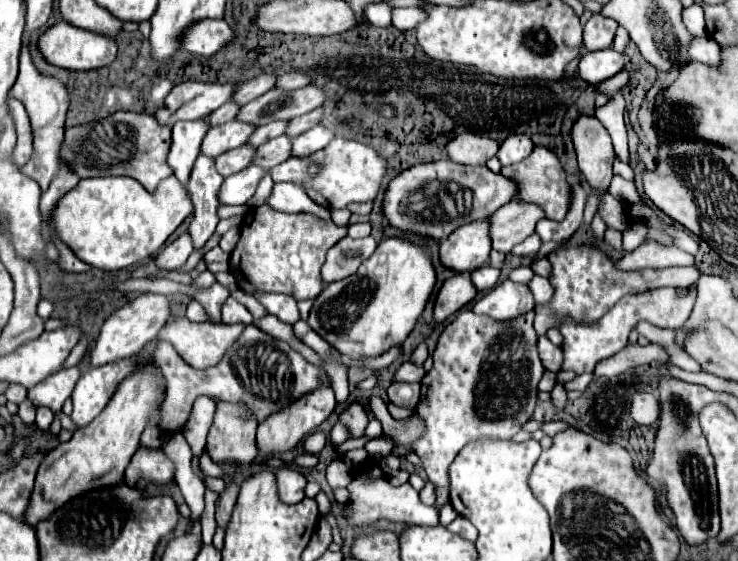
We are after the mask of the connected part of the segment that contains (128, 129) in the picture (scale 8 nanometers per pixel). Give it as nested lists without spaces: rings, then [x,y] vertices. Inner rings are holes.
[[[115,112],[103,120],[67,128],[61,158],[67,158],[71,170],[75,170],[81,178],[129,176],[141,182],[147,192],[155,192],[157,184],[173,174],[167,164],[169,148],[171,128],[159,124],[155,116],[137,112]]]

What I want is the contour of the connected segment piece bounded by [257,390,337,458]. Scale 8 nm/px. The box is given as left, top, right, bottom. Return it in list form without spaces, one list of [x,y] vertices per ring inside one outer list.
[[[317,390],[317,394],[309,394],[309,398],[299,398],[297,402],[293,402],[289,410],[281,410],[281,414],[273,414],[273,418],[267,418],[257,428],[259,456],[265,458],[265,456],[293,450],[307,434],[313,434],[321,426],[321,422],[335,410],[335,406],[337,402],[333,390]]]

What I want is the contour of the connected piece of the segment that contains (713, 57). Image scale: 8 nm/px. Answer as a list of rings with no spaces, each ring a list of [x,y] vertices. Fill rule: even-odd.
[[[709,36],[693,38],[691,48],[689,48],[689,56],[691,56],[691,60],[705,62],[709,66],[719,66],[721,64],[721,48]]]

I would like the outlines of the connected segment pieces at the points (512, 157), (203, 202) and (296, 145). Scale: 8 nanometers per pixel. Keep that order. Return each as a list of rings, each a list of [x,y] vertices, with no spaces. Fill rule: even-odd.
[[[513,134],[513,136],[509,136],[501,144],[501,150],[497,152],[497,158],[499,158],[501,166],[509,166],[509,164],[525,160],[531,154],[533,146],[535,144],[531,142],[529,136],[525,136],[525,134]]]
[[[199,154],[187,184],[193,198],[193,206],[195,206],[193,222],[189,226],[189,234],[193,238],[195,248],[201,248],[215,232],[215,226],[219,222],[217,210],[221,206],[219,188],[223,180],[225,178],[215,168],[215,158]]]
[[[315,126],[293,140],[293,156],[307,156],[325,148],[335,138],[333,130],[325,126]]]

